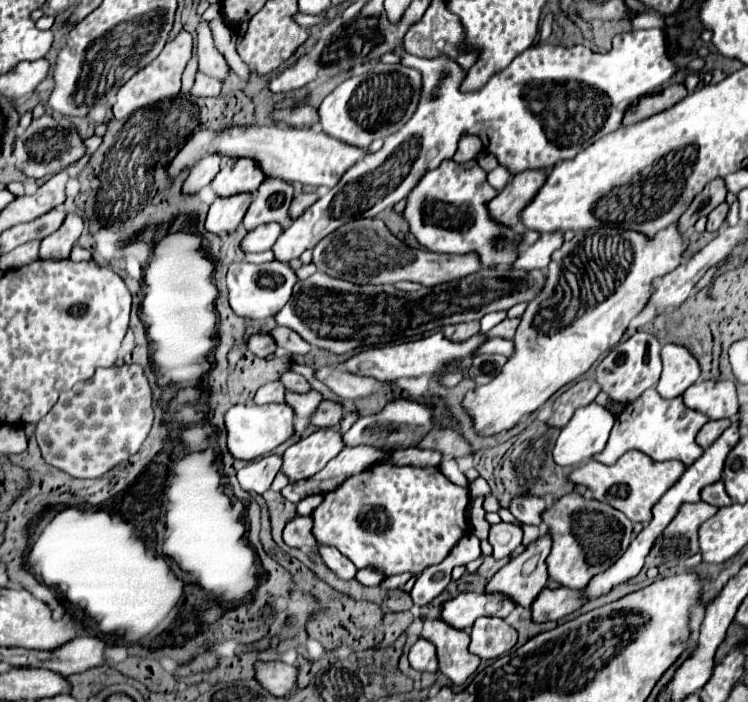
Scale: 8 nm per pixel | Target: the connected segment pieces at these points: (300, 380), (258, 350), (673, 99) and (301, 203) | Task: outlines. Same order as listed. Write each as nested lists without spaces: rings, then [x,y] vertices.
[[[286,371],[286,373],[282,373],[282,375],[280,375],[280,381],[282,381],[290,391],[296,391],[296,393],[310,391],[308,381],[306,381],[302,375],[294,373],[294,371]]]
[[[256,333],[256,335],[250,335],[248,339],[248,349],[256,355],[256,357],[270,357],[276,349],[276,343],[270,335],[266,333]]]
[[[670,85],[658,93],[652,93],[652,95],[644,95],[644,99],[640,99],[638,103],[634,103],[626,115],[624,115],[624,121],[622,125],[634,125],[638,121],[644,121],[664,109],[670,109],[672,105],[676,105],[678,101],[682,101],[684,97],[688,95],[686,87],[684,85]]]
[[[302,193],[302,195],[296,195],[294,199],[292,199],[292,205],[290,205],[290,219],[294,221],[300,213],[304,213],[314,201],[318,199],[318,193]]]

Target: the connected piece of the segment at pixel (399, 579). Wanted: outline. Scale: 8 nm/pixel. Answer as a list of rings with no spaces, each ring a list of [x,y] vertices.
[[[400,573],[400,575],[392,575],[392,577],[384,577],[380,587],[384,587],[384,589],[400,589],[400,587],[404,587],[404,583],[410,577],[412,577],[410,573]]]

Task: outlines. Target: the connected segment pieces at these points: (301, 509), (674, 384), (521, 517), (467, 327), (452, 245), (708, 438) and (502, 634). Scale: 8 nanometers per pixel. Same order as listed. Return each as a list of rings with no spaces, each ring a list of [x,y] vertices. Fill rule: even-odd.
[[[322,494],[308,495],[306,499],[302,499],[302,501],[296,505],[297,515],[310,516],[314,507],[316,507],[318,503],[321,503],[322,500]]]
[[[668,343],[662,347],[664,371],[656,385],[656,391],[664,399],[672,399],[682,395],[692,383],[700,377],[700,363],[696,357],[682,345]]]
[[[518,495],[510,501],[510,513],[524,525],[540,525],[540,513],[544,511],[546,501],[536,495]]]
[[[470,321],[470,323],[448,325],[448,327],[444,327],[442,331],[444,331],[444,335],[448,335],[448,339],[460,341],[460,339],[468,339],[468,337],[480,333],[480,323],[478,323],[478,321]]]
[[[446,159],[436,169],[428,171],[416,183],[416,187],[406,197],[406,209],[402,211],[402,217],[410,225],[410,233],[428,251],[434,251],[434,253],[470,253],[470,251],[476,251],[482,257],[484,267],[490,267],[492,263],[512,265],[514,257],[518,253],[520,237],[514,229],[500,227],[496,221],[490,219],[486,205],[492,197],[496,197],[496,191],[486,183],[486,171],[476,161],[456,163],[452,159]]]
[[[716,419],[716,421],[708,421],[702,429],[700,429],[700,433],[698,433],[698,437],[696,437],[696,441],[700,443],[700,447],[702,449],[708,449],[728,427],[732,425],[732,421],[730,419]]]
[[[498,617],[476,619],[470,637],[470,653],[482,659],[496,659],[508,653],[518,641],[516,629]]]

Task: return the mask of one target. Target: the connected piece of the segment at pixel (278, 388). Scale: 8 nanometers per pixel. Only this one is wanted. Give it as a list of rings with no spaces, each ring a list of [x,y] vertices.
[[[272,381],[272,383],[266,383],[258,389],[254,401],[258,405],[264,405],[264,403],[284,403],[284,395],[286,395],[286,387],[280,383],[280,381]]]

